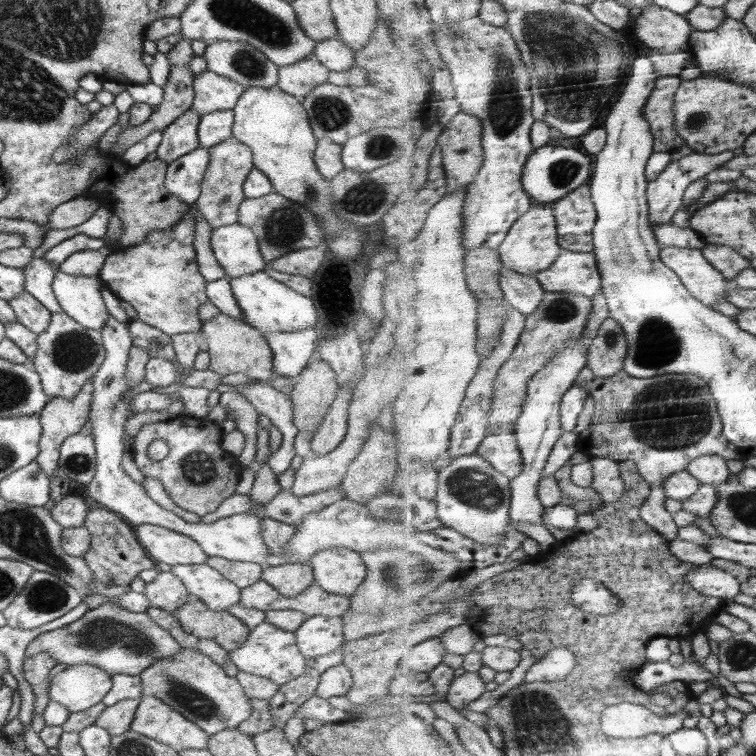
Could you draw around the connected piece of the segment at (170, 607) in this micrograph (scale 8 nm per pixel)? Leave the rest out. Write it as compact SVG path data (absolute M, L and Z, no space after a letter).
M161 572L152 582L147 582L143 592L152 606L174 612L184 605L191 597L186 586L180 579L176 579L172 572Z

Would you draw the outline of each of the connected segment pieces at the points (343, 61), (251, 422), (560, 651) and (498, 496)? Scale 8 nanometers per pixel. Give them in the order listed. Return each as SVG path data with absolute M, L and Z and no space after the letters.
M340 39L318 41L314 55L329 71L344 72L355 65L355 52Z
M237 391L224 392L219 403L227 409L237 430L245 437L245 447L236 459L241 465L252 464L256 456L258 412L253 404Z
M558 647L532 665L523 682L532 683L538 680L556 681L570 676L578 666L578 655L568 647Z
M481 453L456 458L440 472L438 513L444 526L452 527L484 545L502 545L512 518L512 478L496 469Z

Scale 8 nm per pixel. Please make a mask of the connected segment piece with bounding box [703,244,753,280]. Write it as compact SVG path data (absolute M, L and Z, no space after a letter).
M707 245L703 248L703 253L718 269L724 271L729 279L735 280L744 270L753 267L751 258L740 254L740 251L731 246Z

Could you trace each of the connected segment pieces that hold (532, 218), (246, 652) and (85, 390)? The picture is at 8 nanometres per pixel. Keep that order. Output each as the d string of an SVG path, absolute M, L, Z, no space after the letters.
M536 203L516 224L499 248L505 266L525 275L537 276L552 267L563 252L559 239L559 222L553 203Z
M266 621L249 631L246 641L240 647L236 647L236 650L230 651L229 656L240 671L268 678L277 685L286 684L302 676L306 671L307 658L296 646L294 633L282 630Z
M88 379L84 386L82 386L82 389L80 389L80 392L76 393L72 399L52 397L44 405L44 409L41 410L39 416L42 431L38 444L39 453L35 461L48 477L52 476L55 469L58 468L60 445L62 445L62 442L68 436L82 432L92 406L92 392L94 392L94 383L92 383L92 379Z

